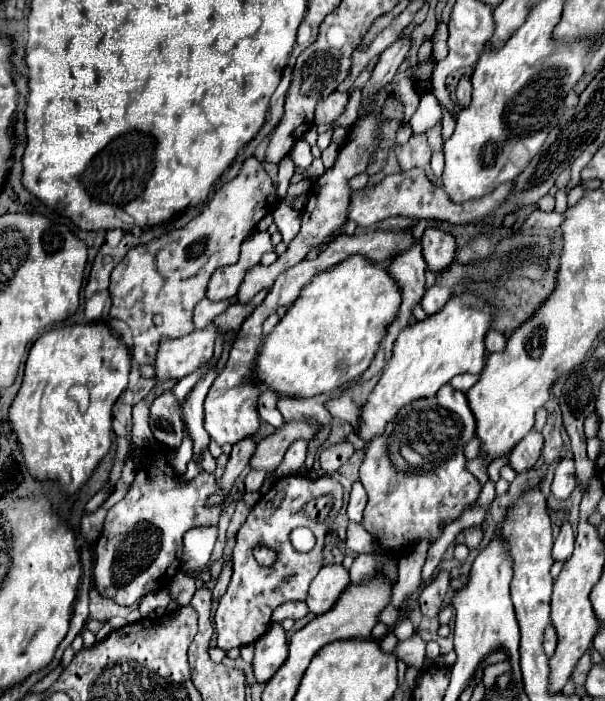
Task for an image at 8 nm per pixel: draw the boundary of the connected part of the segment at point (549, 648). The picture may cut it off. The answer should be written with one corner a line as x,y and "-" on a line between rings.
550,624
548,628
546,628
546,632
544,632
544,652
546,652
546,656
550,658
552,654
554,654
554,648
556,648
556,630
554,630
554,626

